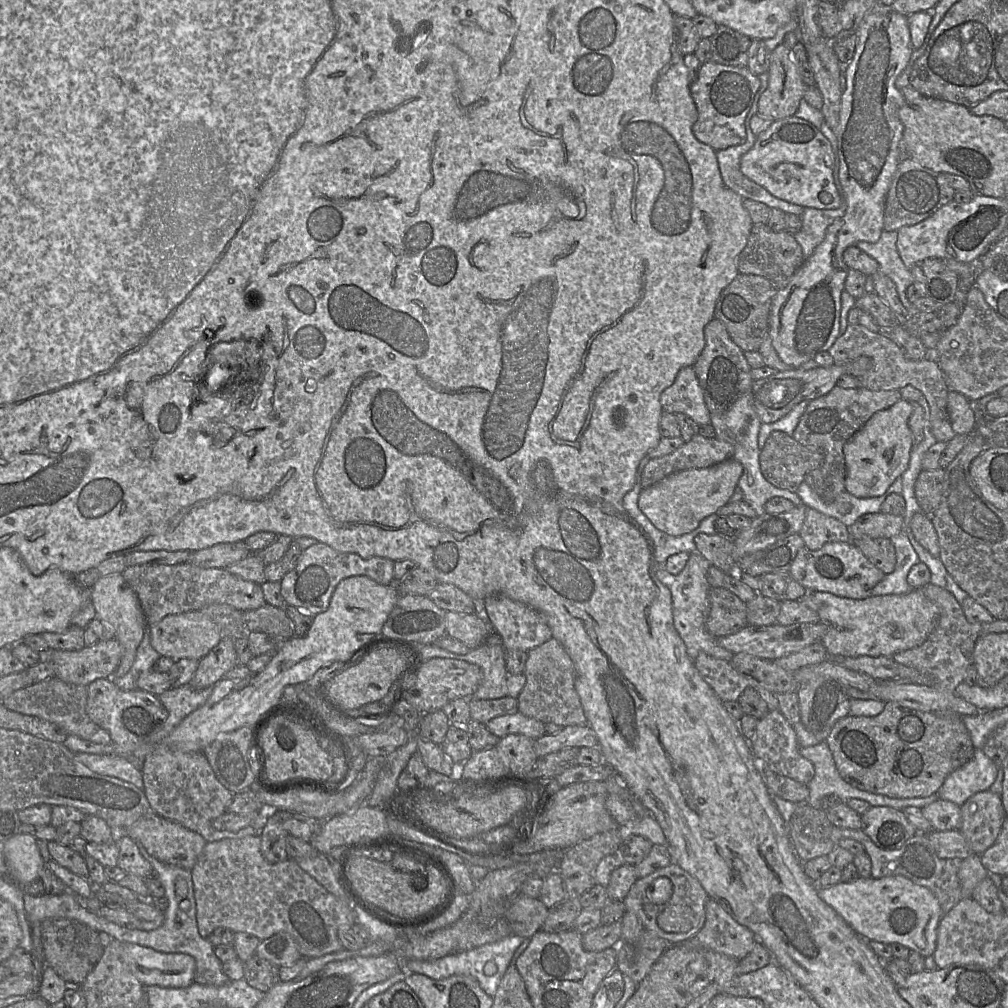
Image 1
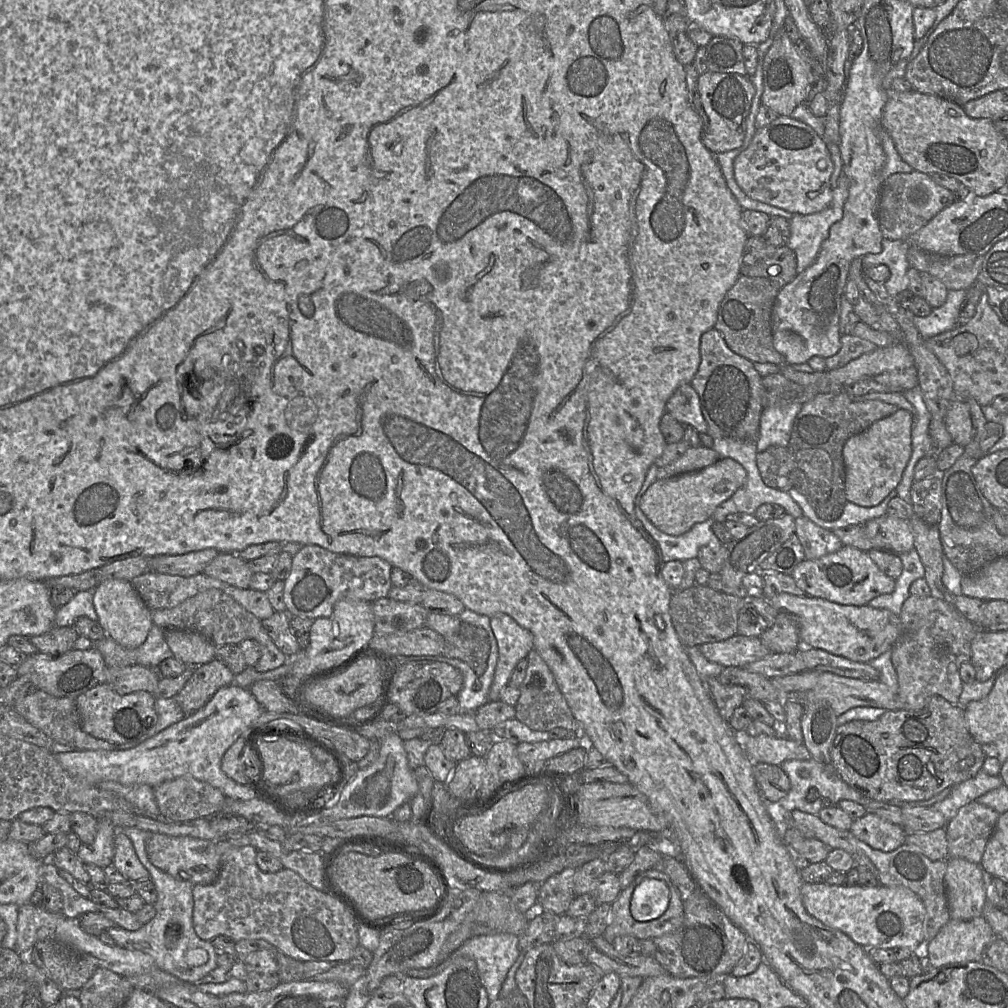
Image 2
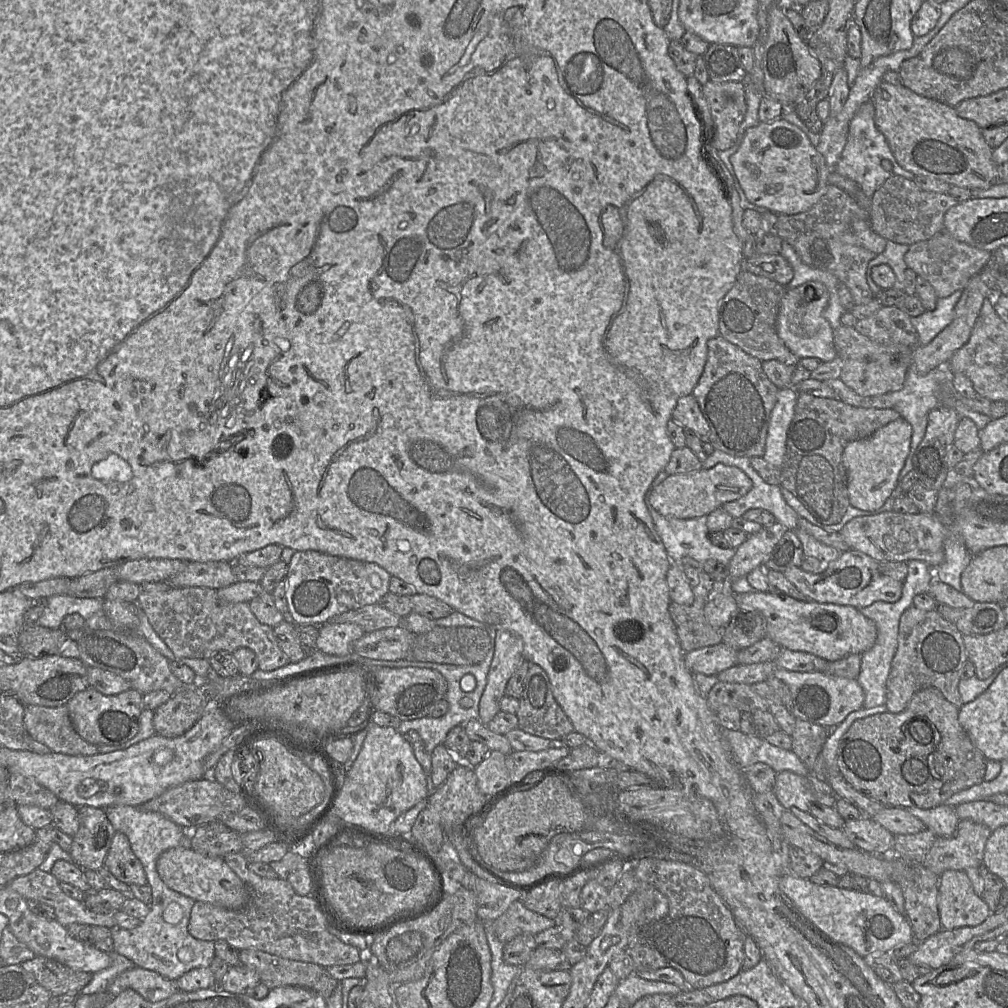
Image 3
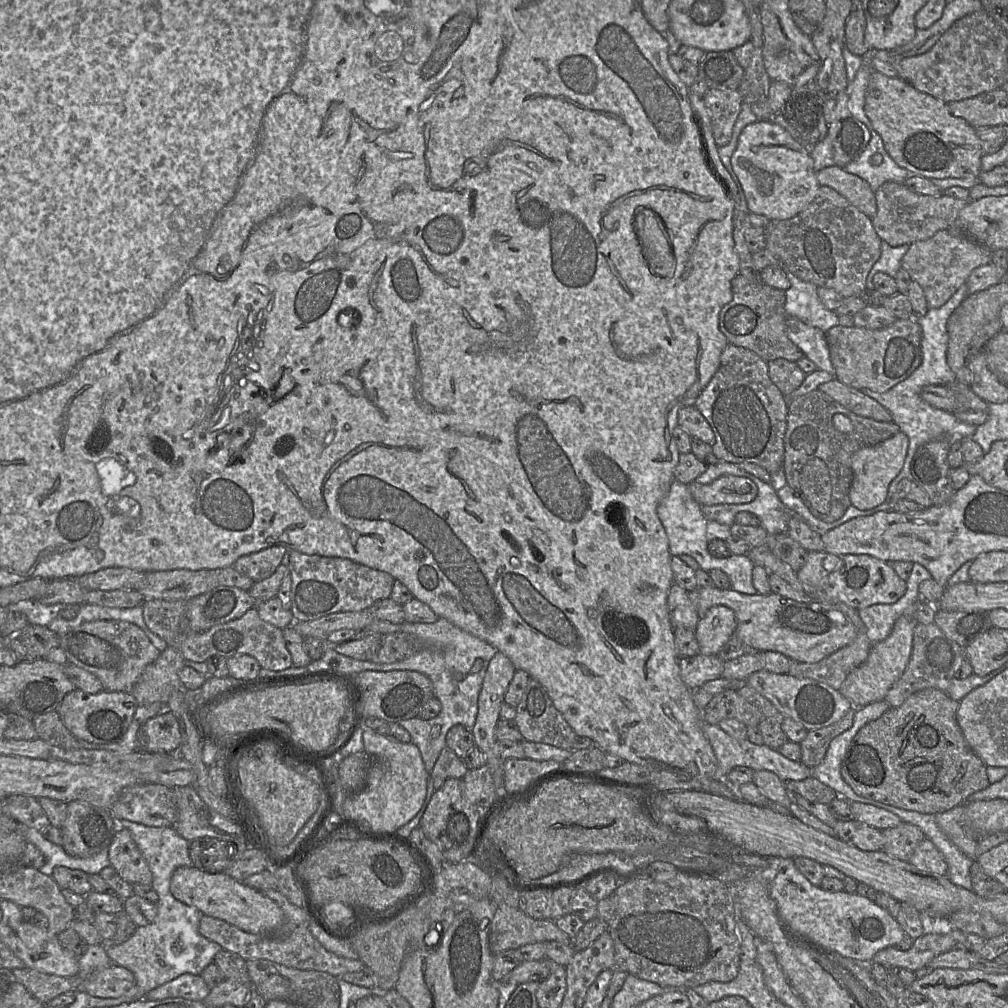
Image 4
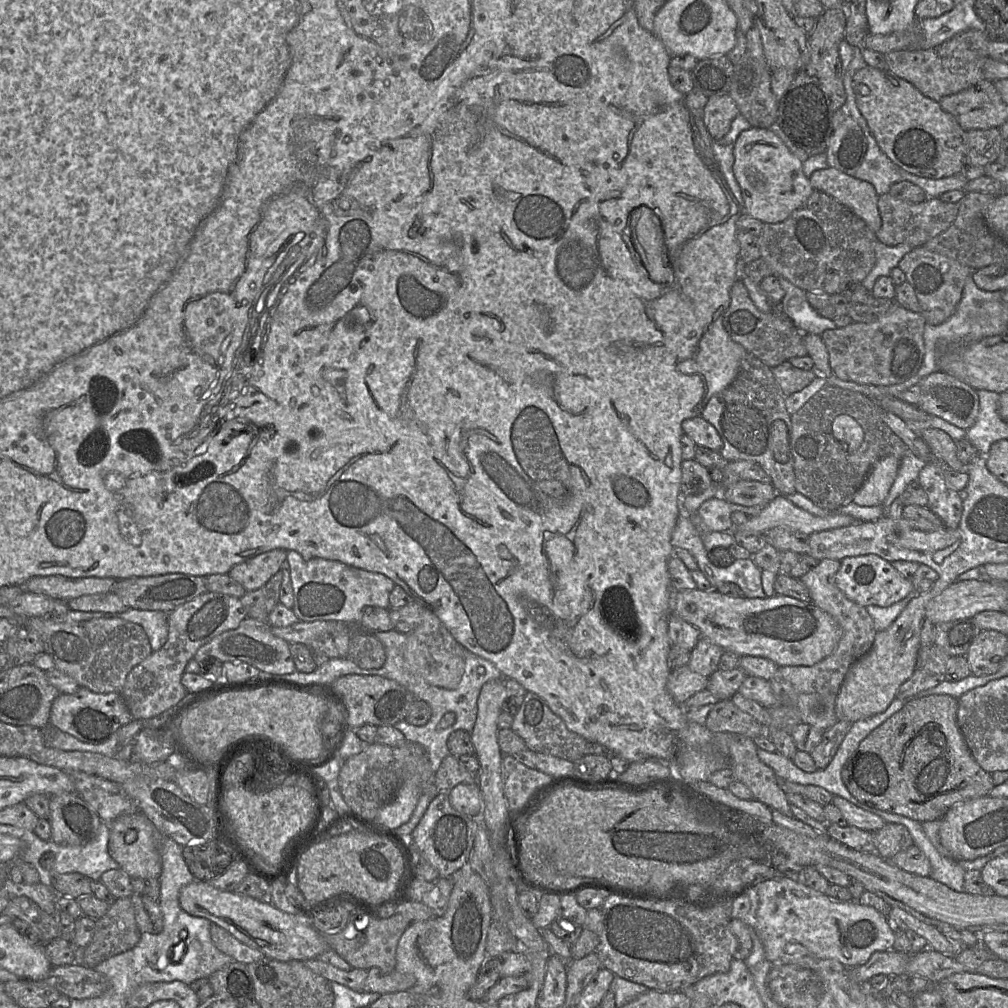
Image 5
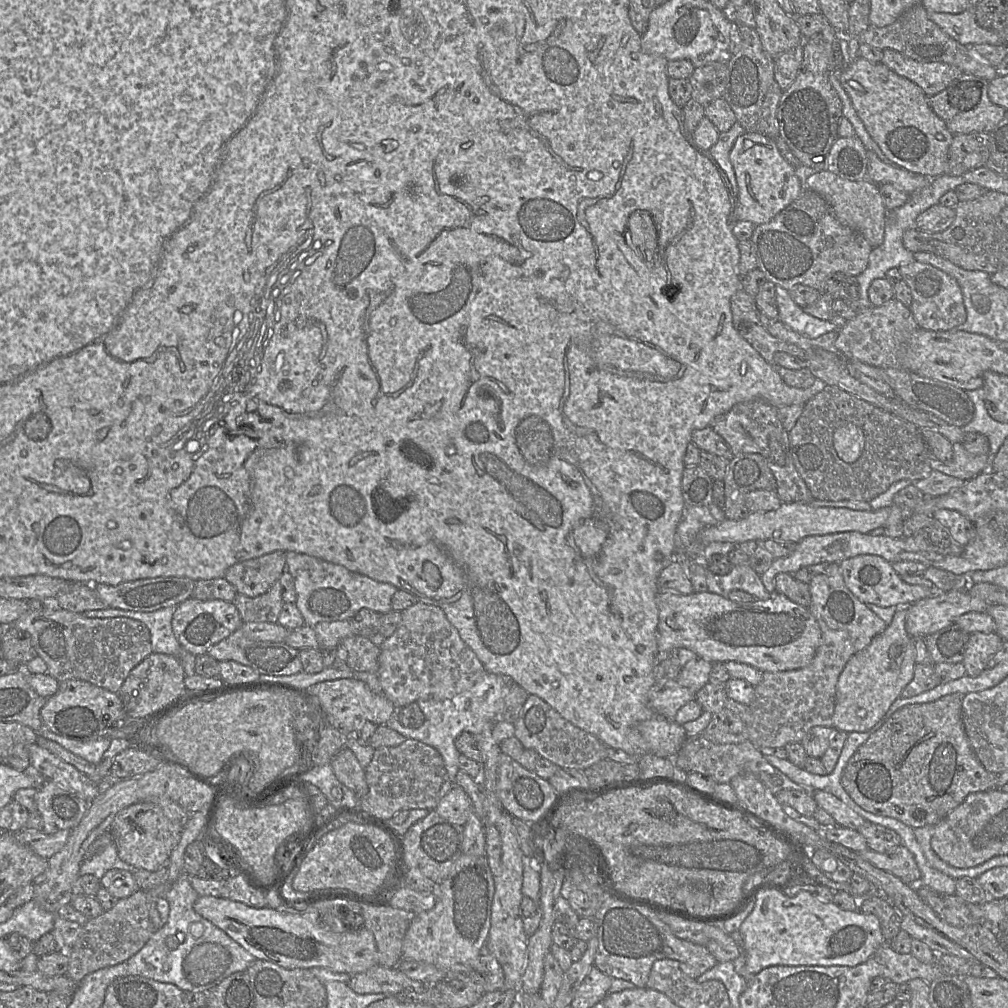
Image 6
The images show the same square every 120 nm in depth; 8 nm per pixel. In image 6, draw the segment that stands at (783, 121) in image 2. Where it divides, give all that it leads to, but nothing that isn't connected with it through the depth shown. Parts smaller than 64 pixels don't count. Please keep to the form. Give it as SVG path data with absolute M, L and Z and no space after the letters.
M745 132L738 136L729 157L737 182L736 220L749 221L756 226L767 223L805 190L793 165L782 156L775 141L763 134Z

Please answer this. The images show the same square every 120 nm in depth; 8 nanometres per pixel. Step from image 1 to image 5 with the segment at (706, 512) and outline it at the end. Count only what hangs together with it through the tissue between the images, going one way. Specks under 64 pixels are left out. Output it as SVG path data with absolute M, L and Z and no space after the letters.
M741 480L725 490L724 500L743 506L767 505L778 494L772 483Z

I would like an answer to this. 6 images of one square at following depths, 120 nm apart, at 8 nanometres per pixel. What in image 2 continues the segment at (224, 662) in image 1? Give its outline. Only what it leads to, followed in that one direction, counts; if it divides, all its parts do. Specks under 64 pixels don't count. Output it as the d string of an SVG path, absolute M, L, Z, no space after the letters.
M218 659L199 665L175 699L186 716L201 709L222 687L233 683L235 675Z

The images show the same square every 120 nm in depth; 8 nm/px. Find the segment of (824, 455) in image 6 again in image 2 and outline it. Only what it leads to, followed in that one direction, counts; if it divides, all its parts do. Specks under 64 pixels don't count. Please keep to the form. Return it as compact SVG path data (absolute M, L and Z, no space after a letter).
M843 391L828 392L816 395L811 400L803 403L801 411L794 419L789 446L792 450L824 449L828 452L832 461L832 486L829 499L824 503L813 500L809 493L809 480L800 469L794 469L790 473L792 487L800 493L808 494L805 498L810 501L810 506L819 517L832 521L838 519L847 503L845 495L845 464L842 450L845 442L874 422L888 417L899 409L898 406L882 402L880 400L856 401Z

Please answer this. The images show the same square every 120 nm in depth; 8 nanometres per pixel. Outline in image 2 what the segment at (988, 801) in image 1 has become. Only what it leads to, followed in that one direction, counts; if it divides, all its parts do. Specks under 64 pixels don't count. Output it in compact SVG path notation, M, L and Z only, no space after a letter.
M977 801L961 807L945 827L948 857L980 864L999 816Z

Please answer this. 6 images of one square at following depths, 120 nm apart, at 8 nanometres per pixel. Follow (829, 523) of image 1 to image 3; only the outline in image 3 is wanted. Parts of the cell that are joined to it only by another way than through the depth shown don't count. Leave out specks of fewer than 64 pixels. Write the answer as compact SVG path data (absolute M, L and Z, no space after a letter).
M796 527L793 531L802 543L803 560L800 567L804 571L814 574L822 573L830 562L835 561L840 556L839 550L823 544L805 530Z

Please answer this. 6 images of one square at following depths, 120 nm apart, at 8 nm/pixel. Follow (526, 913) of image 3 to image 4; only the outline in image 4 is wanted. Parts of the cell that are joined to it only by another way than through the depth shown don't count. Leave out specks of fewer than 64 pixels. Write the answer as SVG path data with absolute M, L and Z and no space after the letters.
M506 904L496 907L489 933L489 947L494 954L530 943L547 941L572 942L553 920L534 919L520 908Z

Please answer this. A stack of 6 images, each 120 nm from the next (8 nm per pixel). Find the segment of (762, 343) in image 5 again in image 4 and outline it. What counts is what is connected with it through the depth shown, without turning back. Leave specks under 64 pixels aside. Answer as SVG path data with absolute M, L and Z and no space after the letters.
M740 273L732 279L731 289L732 299L719 314L719 329L729 344L751 350L766 362L778 358L796 362L805 356L787 336L784 290L753 283Z

